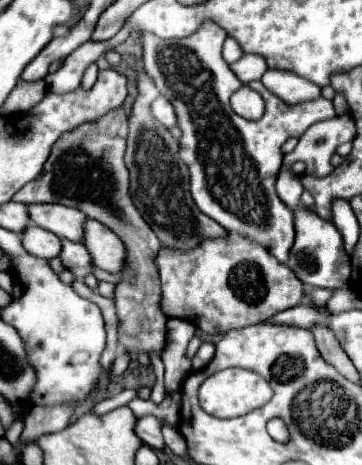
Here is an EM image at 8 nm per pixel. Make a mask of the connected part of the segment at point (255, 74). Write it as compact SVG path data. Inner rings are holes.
M245 54L241 60L231 64L231 70L243 84L247 84L251 80L261 80L261 76L267 70L267 62L265 58L259 58L257 54Z

